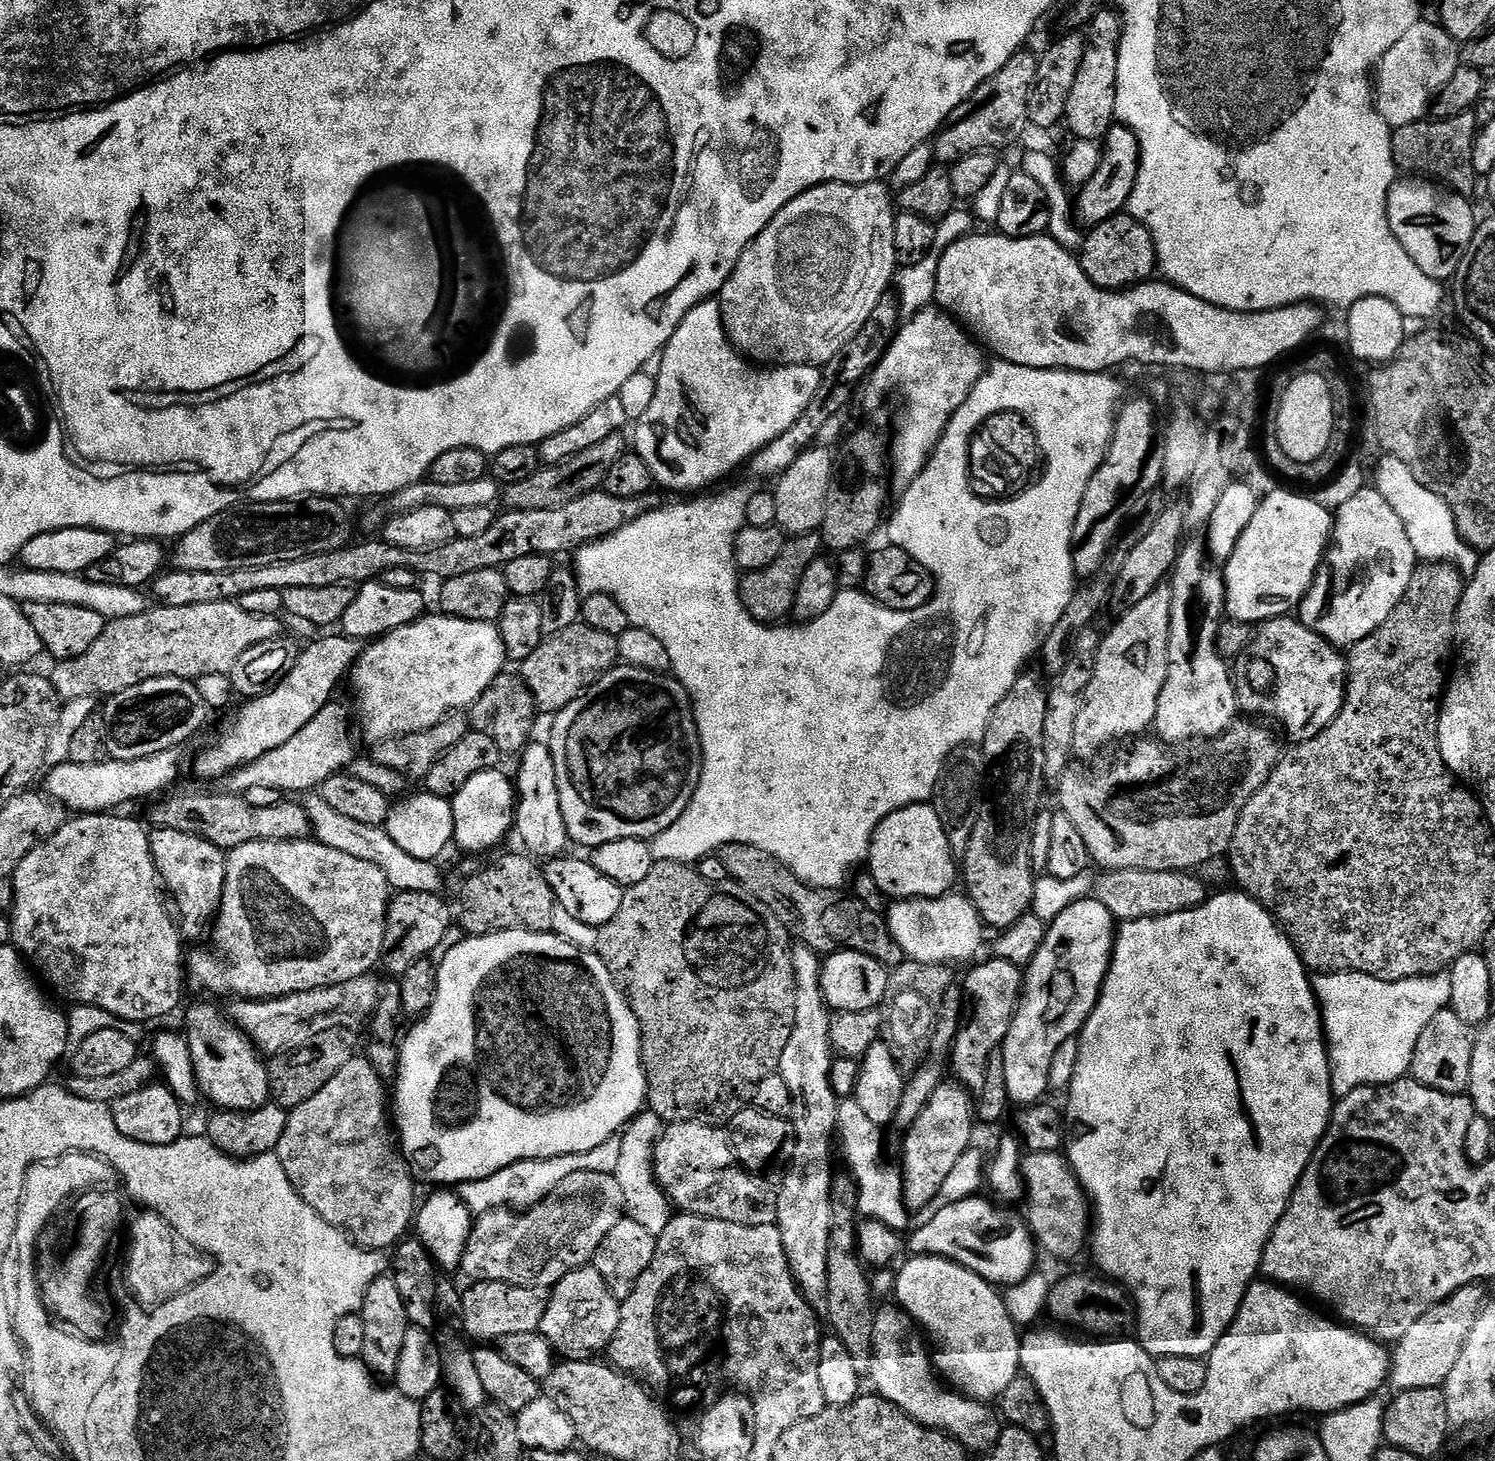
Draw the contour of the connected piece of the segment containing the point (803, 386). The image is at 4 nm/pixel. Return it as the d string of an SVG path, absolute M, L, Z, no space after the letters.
M719 299L704 300L698 306L694 306L694 310L690 310L690 314L686 314L686 318L682 318L682 322L678 326L678 330L674 330L674 334L670 338L670 342L664 347L665 358L663 359L662 374L656 379L656 389L654 390L654 403L650 406L650 410L646 410L646 414L642 414L642 418L635 421L636 428L636 444L634 440L634 451L637 456L641 456L646 462L646 466L650 466L653 481L657 485L660 484L664 488L669 488L672 492L696 492L708 490L711 484L719 482L723 476L728 476L736 467L747 465L748 461L756 452L765 448L770 442L774 442L774 438L778 438L782 434L786 434L786 430L790 430L790 426L794 426L794 422L798 422L798 418L802 418L802 414L806 410L806 406L810 406L810 402L814 398L814 394L818 394L818 386L822 379L822 372L817 365L814 364L786 364L783 366L757 366L755 363L749 362L741 353L732 347L732 341L729 340L724 323L722 322L722 310L720 309Z

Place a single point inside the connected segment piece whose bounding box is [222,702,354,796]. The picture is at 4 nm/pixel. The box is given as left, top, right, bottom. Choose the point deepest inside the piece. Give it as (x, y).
(323, 748)

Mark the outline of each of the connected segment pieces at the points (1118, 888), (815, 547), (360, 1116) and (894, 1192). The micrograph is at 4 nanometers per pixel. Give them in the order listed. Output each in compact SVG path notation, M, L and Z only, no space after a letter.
M1118 870L1105 871L1097 879L1094 899L1110 910L1113 920L1127 922L1154 918L1166 914L1178 914L1186 910L1201 908L1210 895L1210 889L1191 871L1170 870Z
M819 535L794 536L785 543L782 554L766 570L745 572L740 580L740 600L753 620L769 626L779 625L792 616L794 598L798 594L798 582L802 582L802 574L806 574L806 566L810 562L821 559L822 540Z
M355 1055L350 1062L346 1063L342 1070L339 1070L334 1078L330 1079L330 1082L327 1082L322 1090L319 1090L318 1094L289 1111L288 1121L286 1122L286 1134L282 1134L282 1138L275 1150L277 1158L282 1162L282 1170L286 1170L286 1178L290 1178L294 1190L298 1190L298 1194L302 1199L326 1222L330 1222L335 1228L344 1229L365 1250L395 1249L409 1235L410 1229L414 1224L414 1217L418 1211L418 1199L416 1200L417 1181L414 1179L414 1173L409 1168L408 1161L405 1160L403 1151L398 1143L398 1136L394 1131L393 1121L390 1119L390 1096L389 1093L388 1096L384 1093L384 1088L386 1088L386 1081L378 1074L376 1067L363 1055Z
M855 1099L843 1101L836 1119L838 1144L844 1147L844 1156L848 1159L847 1171L856 1181L856 1207L865 1217L881 1220L893 1230L903 1229L910 1209L904 1202L904 1178L899 1167L891 1168L880 1159L884 1156L884 1136L881 1125L870 1122L866 1113L856 1105Z

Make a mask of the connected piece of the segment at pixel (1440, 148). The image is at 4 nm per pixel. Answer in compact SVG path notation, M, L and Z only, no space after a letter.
M1475 111L1463 112L1445 120L1425 118L1393 131L1392 157L1401 173L1439 182L1461 196L1471 197L1472 191L1478 188L1478 177L1472 161L1477 131Z

